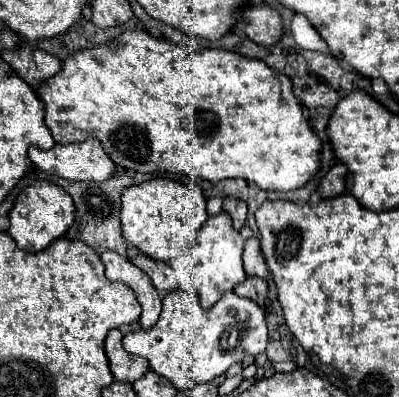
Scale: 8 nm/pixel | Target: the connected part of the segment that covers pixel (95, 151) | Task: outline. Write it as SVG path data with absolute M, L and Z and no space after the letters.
M88 138L88 140L76 142L76 144L54 144L50 150L30 148L28 156L30 156L32 164L38 166L40 170L66 178L66 180L76 180L76 182L104 182L116 170L116 164L110 160L110 156L104 152L100 140L96 140L96 138Z

